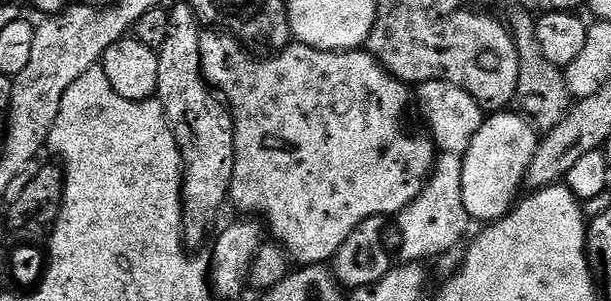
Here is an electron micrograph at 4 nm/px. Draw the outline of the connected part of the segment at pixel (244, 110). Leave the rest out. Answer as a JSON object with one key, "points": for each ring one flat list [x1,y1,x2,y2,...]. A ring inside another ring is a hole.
{"points":[[203,32,199,36,199,70,203,80,225,99,231,111,231,120,235,131,235,163,231,180,230,205,235,205,243,216,258,216,265,223,276,243,285,251,288,259,299,266,317,266,327,264,335,257,335,253,345,244,345,240,365,220,380,216,397,216,418,194,433,173,437,161,437,150,426,137,410,138,403,131,403,113,407,110,407,90,404,83,388,74,370,54,358,50,315,50,302,44,288,44,278,51,275,58,263,58,254,62,248,51,236,39,226,32]]}

